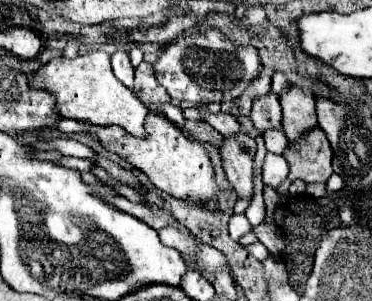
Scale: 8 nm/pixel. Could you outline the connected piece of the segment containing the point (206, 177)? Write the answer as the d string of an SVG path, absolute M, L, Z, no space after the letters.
M150 111L146 121L148 121L146 123L148 137L132 137L126 129L120 129L120 127L94 127L94 125L90 125L88 131L92 135L96 135L108 151L120 155L132 167L146 173L148 179L158 189L162 189L178 199L192 201L192 203L206 203L206 201L214 199L220 189L218 189L218 183L214 179L214 167L212 167L212 161L210 161L204 145L184 137L182 131L174 123L170 123L168 119L164 119L162 115L158 115L154 111Z

